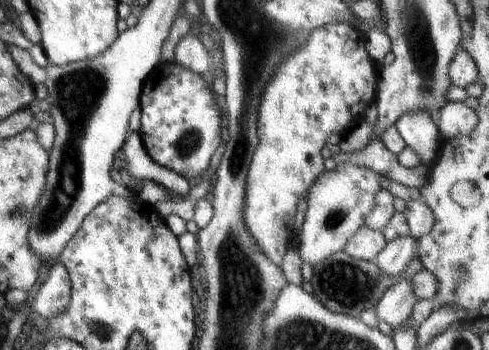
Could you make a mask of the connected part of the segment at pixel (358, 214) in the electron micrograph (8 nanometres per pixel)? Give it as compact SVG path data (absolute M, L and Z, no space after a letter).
M354 163L337 164L334 171L325 171L310 186L307 195L307 209L293 248L304 263L316 265L330 255L344 251L346 243L355 231L366 226L366 217L374 209L374 197L382 189L380 173Z

